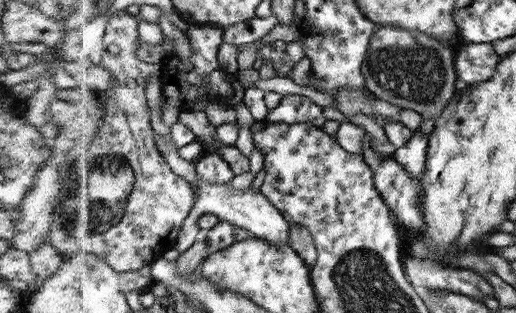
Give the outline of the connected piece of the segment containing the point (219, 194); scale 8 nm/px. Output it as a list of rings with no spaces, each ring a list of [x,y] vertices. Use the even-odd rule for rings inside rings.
[[[202,178],[197,179],[197,203],[191,212],[188,220],[183,226],[177,250],[184,254],[198,242],[199,234],[202,232],[200,217],[205,214],[217,214],[223,221],[230,221],[232,224],[247,228],[252,231],[258,239],[266,239],[273,245],[289,245],[292,238],[291,224],[280,208],[276,207],[272,200],[260,190],[248,188],[237,190],[226,184],[213,184]]]

